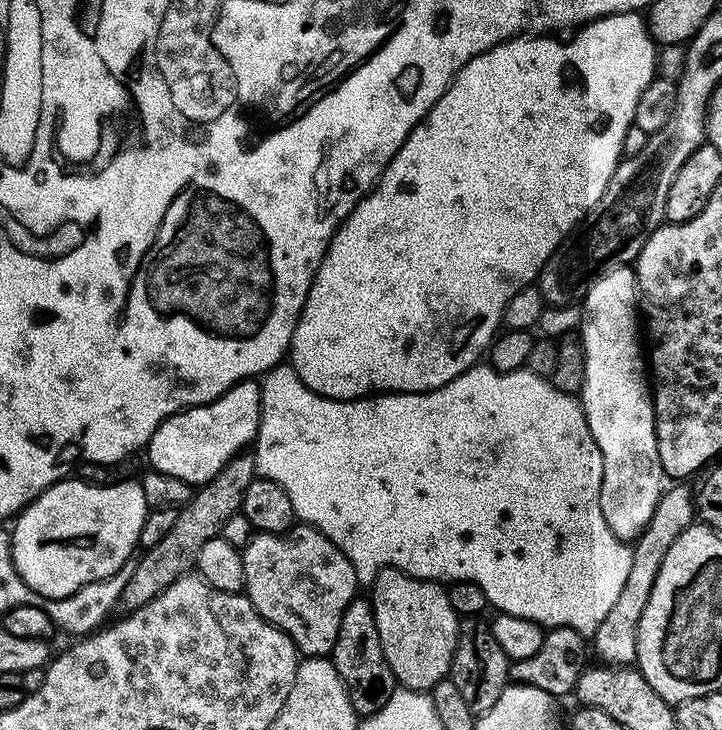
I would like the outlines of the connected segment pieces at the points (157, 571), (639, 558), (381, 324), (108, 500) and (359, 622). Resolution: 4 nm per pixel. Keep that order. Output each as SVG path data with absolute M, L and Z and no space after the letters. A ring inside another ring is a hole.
M241 454L233 456L232 461L222 466L222 470L218 470L214 479L209 480L207 484L199 485L193 491L192 499L179 509L177 521L169 532L160 541L149 543L144 548L144 557L135 561L133 573L119 589L119 607L128 608L124 610L129 613L147 608L167 588L180 582L188 571L191 573L195 569L202 546L206 546L210 538L221 535L221 529L226 526L227 519L240 511L246 486L250 486L254 479L257 479L255 459L251 455Z
M676 482L671 485L673 488L665 487L663 489L658 506L650 518L650 522L643 525L640 537L637 538L636 544L632 548L632 565L630 574L626 578L626 586L622 586L622 594L618 594L618 602L610 606L610 614L602 618L594 637L594 652L598 655L608 658L612 664L628 664L635 661L636 658L636 639L638 638L638 622L642 622L642 610L646 610L646 602L650 602L650 590L654 590L654 582L658 578L658 570L662 570L662 562L666 558L666 552L678 538L694 522L694 492L688 489L689 486L684 482Z
M616 12L613 16L602 16L599 20L589 20L583 26L577 27L569 36L572 36L569 40L555 40L557 37L552 34L525 34L510 40L503 40L501 44L495 44L490 50L470 58L470 62L466 62L466 66L462 66L462 70L458 70L458 74L450 82L450 86L442 94L442 98L438 98L438 102L433 108L416 123L415 130L408 135L406 142L398 150L398 154L394 154L394 158L388 163L384 173L380 175L379 184L352 207L352 212L347 218L341 220L340 226L328 243L326 254L318 266L316 277L310 286L310 294L306 298L304 309L292 335L290 363L298 374L298 378L302 378L302 382L307 388L321 394L334 394L337 400L359 400L369 394L387 394L389 392L429 392L435 388L446 386L446 382L461 376L467 368L473 367L479 361L476 359L483 352L485 355L489 351L492 341L501 331L502 317L510 298L514 298L514 294L518 290L529 287L539 277L540 273L544 271L544 264L557 255L556 247L571 234L572 227L579 220L581 223L587 217L593 206L602 198L616 165L620 163L622 153L625 151L625 149L623 150L624 139L628 136L628 127L631 129L636 119L638 98L642 98L642 90L646 90L646 86L650 86L650 82L657 79L658 76L658 72L656 72L658 45L649 34L645 17L640 12Z
M65 478L46 489L15 517L16 525L10 528L13 566L28 592L45 596L48 602L61 601L87 584L115 577L133 559L132 551L141 543L140 532L150 509L143 487L132 483L86 484L79 478Z
M357 598L346 606L342 614L342 626L338 626L338 638L330 653L332 665L344 681L353 708L357 710L375 710L385 704L398 685L388 668L382 650L382 642L378 638L378 626L374 622L372 601L368 598Z

